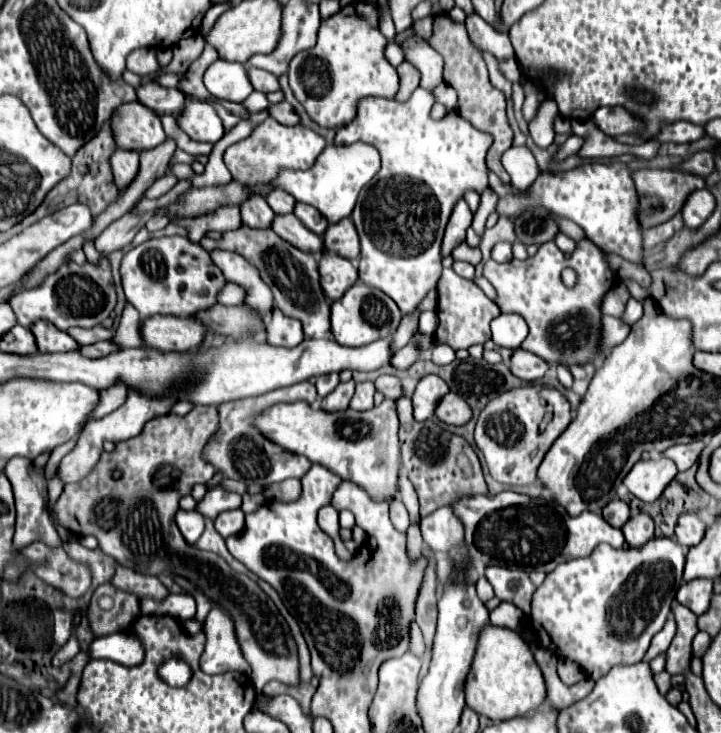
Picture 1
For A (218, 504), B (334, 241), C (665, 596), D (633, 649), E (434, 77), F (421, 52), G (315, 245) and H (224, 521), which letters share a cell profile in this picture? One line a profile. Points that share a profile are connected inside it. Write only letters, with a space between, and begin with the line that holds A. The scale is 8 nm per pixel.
A
B
C D
E F
G
H

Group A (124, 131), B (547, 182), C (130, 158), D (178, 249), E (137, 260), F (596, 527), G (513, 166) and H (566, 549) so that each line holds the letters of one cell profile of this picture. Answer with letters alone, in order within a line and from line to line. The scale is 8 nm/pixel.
A
B
C
D E
F H
G

